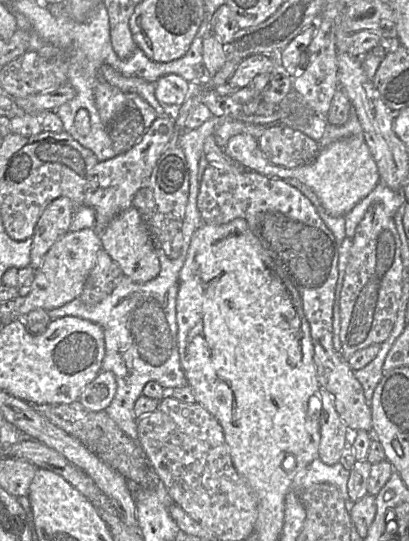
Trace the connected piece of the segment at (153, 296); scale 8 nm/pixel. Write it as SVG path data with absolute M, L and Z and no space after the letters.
M211 117L200 127L193 130L186 130L180 135L180 147L184 152L189 167L189 196L182 226L183 244L180 255L176 259L169 259L163 250L157 249L156 253L160 262L160 272L157 277L146 283L136 283L128 276L124 276L117 287L111 292L111 294L109 294L107 299L103 299L103 302L98 305L98 307L90 308L90 306L85 305L78 297L61 307L48 311L51 320L64 316L74 316L89 320L102 327L104 332L105 355L101 364L101 371L113 372L117 383L116 394L105 411L118 427L135 442L138 442L138 418L135 416L134 406L136 400L142 395L146 383L149 381L156 381L168 392L188 385L181 367L177 343L178 326L176 321L176 301L179 289L179 272L185 263L191 238L195 231L203 224L197 207L197 196L199 191L197 173L199 161L203 154L204 142L207 137L214 135L224 121L225 119L219 119L219 117Z

